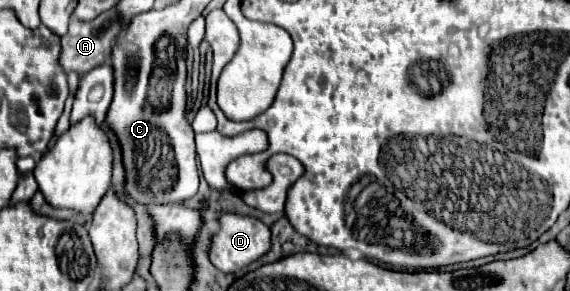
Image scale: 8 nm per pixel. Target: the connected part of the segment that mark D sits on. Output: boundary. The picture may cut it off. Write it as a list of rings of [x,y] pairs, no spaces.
[[[224,214],[220,218],[220,232],[212,236],[210,260],[224,274],[238,272],[238,270],[250,266],[252,262],[256,262],[260,256],[264,256],[272,248],[270,234],[272,234],[270,228],[264,222],[260,222],[258,218],[238,216],[238,214]]]

